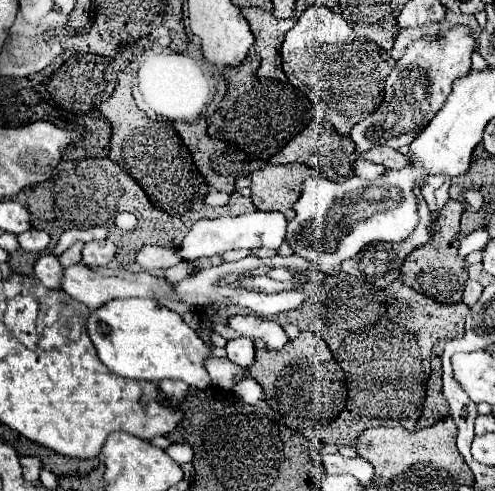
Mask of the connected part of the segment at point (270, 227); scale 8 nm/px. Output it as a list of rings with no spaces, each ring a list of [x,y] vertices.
[[[253,211],[247,215],[237,215],[237,217],[223,215],[217,219],[201,219],[185,235],[183,245],[179,247],[179,255],[185,261],[191,261],[201,257],[223,255],[229,249],[257,249],[257,247],[279,249],[281,243],[285,241],[285,233],[287,233],[287,219],[283,213]]]

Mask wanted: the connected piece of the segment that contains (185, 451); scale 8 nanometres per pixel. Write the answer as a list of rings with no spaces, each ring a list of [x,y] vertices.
[[[171,445],[169,449],[165,449],[167,451],[167,455],[171,457],[171,459],[175,459],[179,465],[183,465],[183,463],[191,463],[193,461],[193,449],[189,447],[189,445]]]

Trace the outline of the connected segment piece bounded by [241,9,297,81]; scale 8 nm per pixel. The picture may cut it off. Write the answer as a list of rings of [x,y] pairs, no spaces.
[[[259,9],[241,13],[251,25],[251,31],[255,35],[255,51],[261,55],[261,69],[257,71],[259,77],[283,81],[285,73],[281,69],[281,45],[285,39],[285,31],[289,31],[297,23],[297,19],[277,19],[271,13]]]

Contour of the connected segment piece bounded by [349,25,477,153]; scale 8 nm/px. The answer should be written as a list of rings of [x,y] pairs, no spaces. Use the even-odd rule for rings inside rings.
[[[453,25],[437,37],[411,41],[402,58],[397,59],[395,69],[385,83],[383,105],[351,129],[349,137],[353,139],[357,151],[369,151],[375,145],[389,145],[393,149],[409,145],[415,135],[427,126],[431,115],[443,107],[447,95],[451,93],[453,81],[471,69],[471,53],[477,49],[477,41],[467,25]]]

